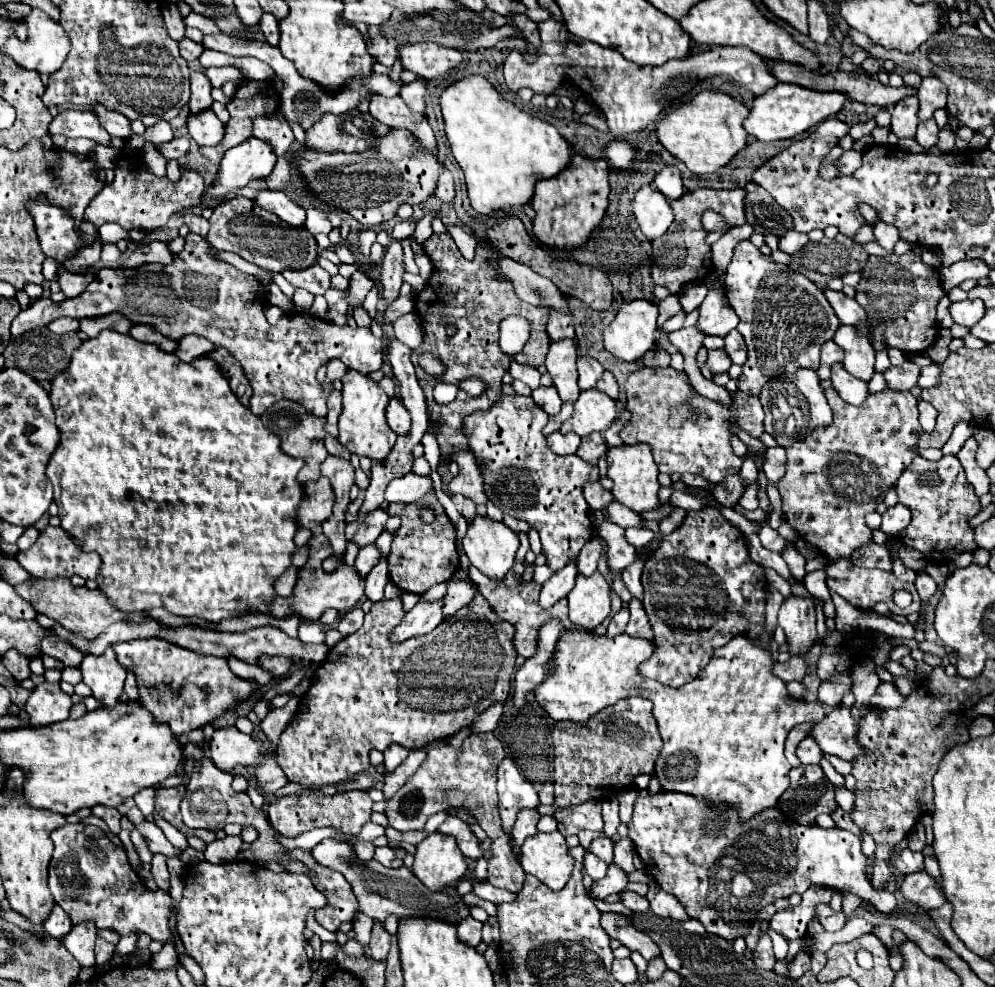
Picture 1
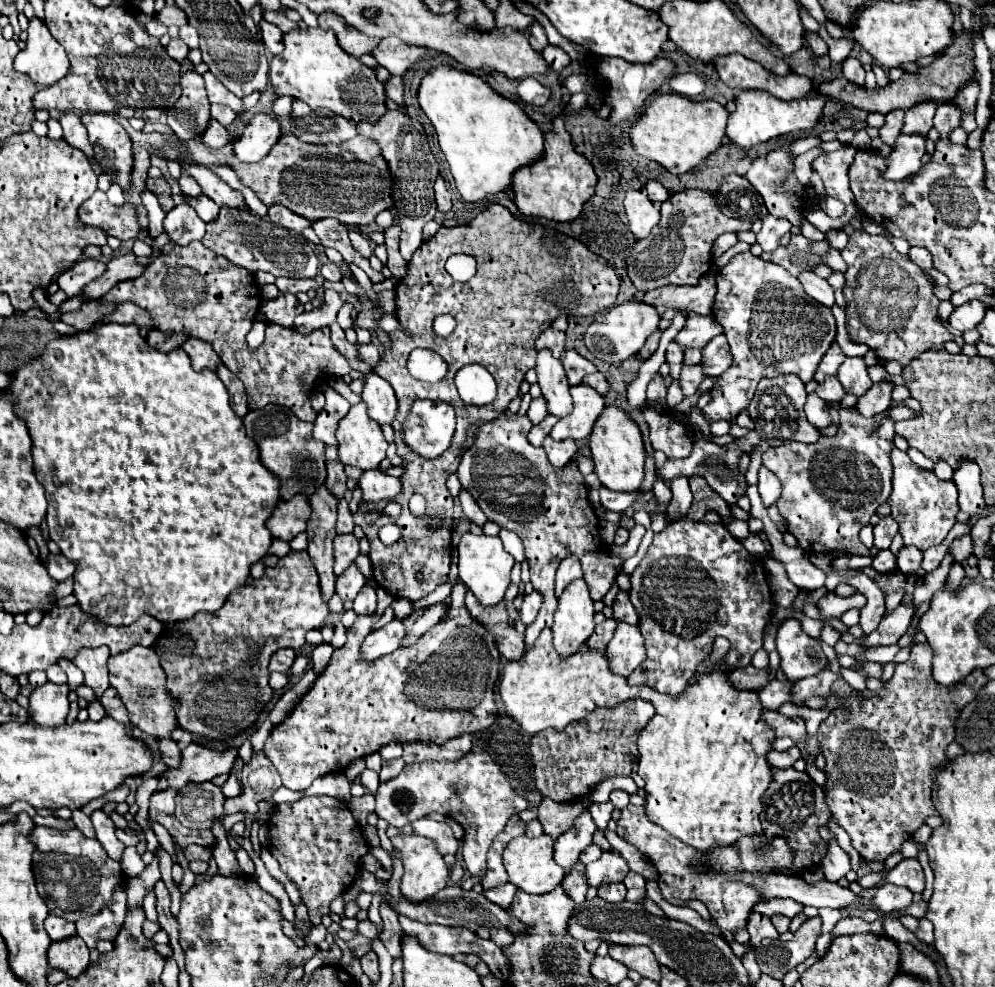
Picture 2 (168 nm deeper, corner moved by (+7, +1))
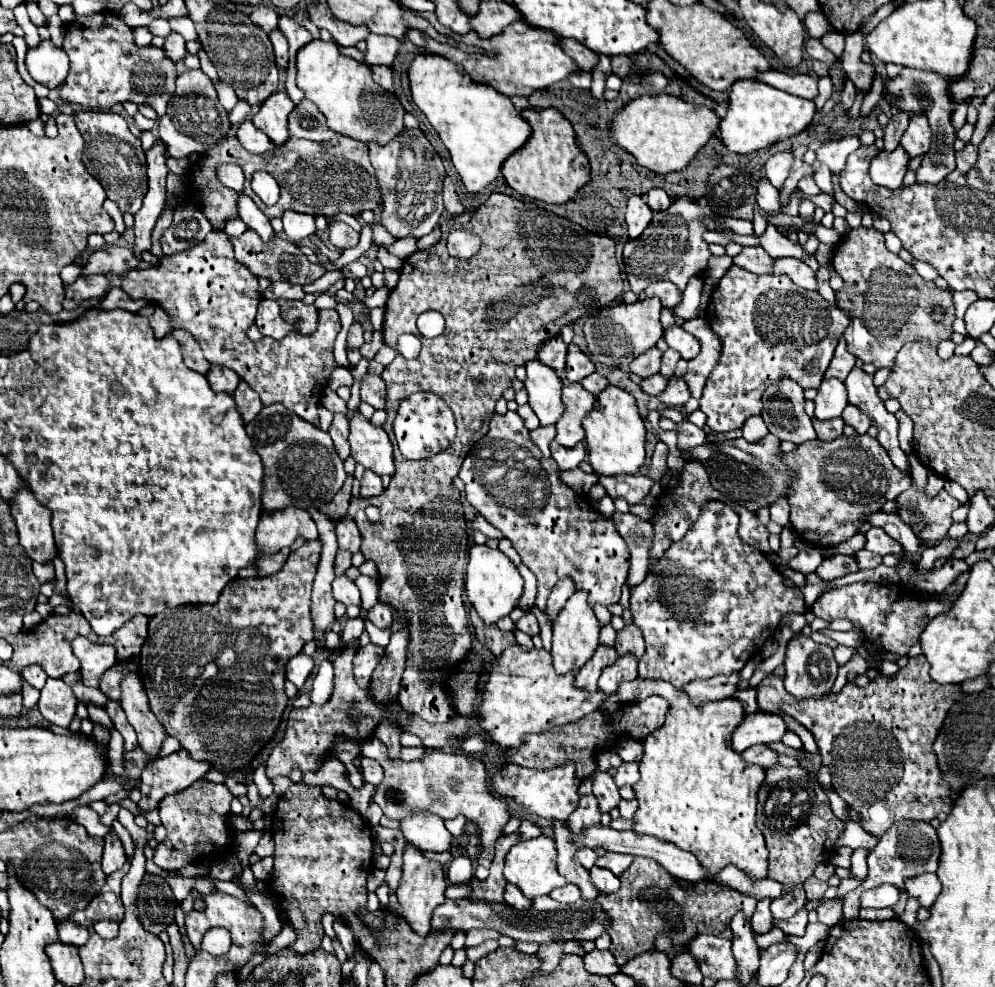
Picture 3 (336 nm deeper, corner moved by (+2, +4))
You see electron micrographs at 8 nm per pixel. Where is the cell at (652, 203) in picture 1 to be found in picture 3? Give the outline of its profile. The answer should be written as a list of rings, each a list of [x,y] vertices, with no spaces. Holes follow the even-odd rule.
[[[631,195],[627,203],[627,213],[625,213],[629,237],[637,239],[645,231],[645,227],[651,223],[651,219],[653,219],[653,211],[647,205],[647,201],[641,195]]]

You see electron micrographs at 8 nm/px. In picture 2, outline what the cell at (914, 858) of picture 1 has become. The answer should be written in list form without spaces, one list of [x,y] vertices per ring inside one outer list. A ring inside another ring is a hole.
[[[910,858],[910,860],[902,860],[898,866],[894,866],[890,872],[888,872],[888,882],[892,884],[898,884],[898,886],[904,886],[904,888],[910,888],[910,892],[918,892],[922,894],[924,892],[924,872],[922,872],[922,866],[918,860]]]

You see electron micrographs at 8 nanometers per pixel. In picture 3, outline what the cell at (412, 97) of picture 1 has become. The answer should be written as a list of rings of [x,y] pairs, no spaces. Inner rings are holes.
[[[375,65],[371,67],[373,71],[373,77],[375,81],[379,81],[379,85],[383,89],[387,89],[389,93],[395,93],[395,81],[393,81],[393,71],[389,67],[383,67],[383,65]]]

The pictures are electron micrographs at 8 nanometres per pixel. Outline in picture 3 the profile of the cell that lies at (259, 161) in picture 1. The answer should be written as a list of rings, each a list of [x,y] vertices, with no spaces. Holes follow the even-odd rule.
[[[273,93],[263,105],[261,109],[251,117],[253,125],[257,129],[261,129],[273,145],[283,145],[283,141],[287,141],[289,137],[289,129],[287,129],[287,117],[293,111],[293,103],[287,97],[287,93]]]

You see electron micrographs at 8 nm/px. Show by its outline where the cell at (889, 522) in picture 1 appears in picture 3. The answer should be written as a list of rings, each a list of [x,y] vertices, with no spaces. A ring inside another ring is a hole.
[[[873,527],[865,533],[867,537],[867,543],[865,543],[865,549],[873,551],[873,553],[879,553],[879,555],[887,555],[887,553],[901,553],[903,549],[899,549],[899,543],[895,539],[891,539],[883,529],[879,527]]]

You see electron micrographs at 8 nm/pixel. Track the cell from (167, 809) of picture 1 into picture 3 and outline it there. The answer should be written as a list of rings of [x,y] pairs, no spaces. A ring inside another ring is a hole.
[[[207,779],[195,781],[191,787],[183,789],[183,793],[163,797],[157,809],[161,815],[161,823],[167,827],[167,839],[163,841],[163,847],[155,849],[153,863],[167,871],[167,869],[179,869],[187,863],[193,863],[209,855],[225,853],[227,845],[231,847],[233,843],[231,829],[227,829],[231,799],[233,795],[223,783],[213,785],[213,781],[207,781]]]

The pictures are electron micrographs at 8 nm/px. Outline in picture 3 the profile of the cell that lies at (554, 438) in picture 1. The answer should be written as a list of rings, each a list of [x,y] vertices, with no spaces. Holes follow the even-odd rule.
[[[551,441],[551,457],[557,461],[561,471],[569,471],[579,467],[579,463],[585,459],[587,449],[583,443],[577,443],[575,447],[563,447],[557,441]]]

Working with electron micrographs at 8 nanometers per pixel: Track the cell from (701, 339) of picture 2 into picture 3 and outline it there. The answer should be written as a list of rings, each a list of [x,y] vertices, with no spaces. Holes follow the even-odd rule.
[[[669,327],[665,331],[665,339],[667,339],[671,349],[681,353],[683,359],[693,359],[699,353],[699,349],[701,349],[699,341],[691,333],[683,331],[681,327]]]

